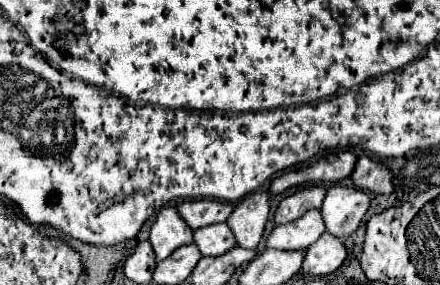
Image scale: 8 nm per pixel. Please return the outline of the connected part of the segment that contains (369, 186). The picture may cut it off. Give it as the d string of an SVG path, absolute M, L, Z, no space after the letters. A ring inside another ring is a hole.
M360 156L356 162L356 168L352 172L352 180L356 188L360 190L372 190L376 194L392 194L394 184L392 184L392 170L376 162L368 156Z

